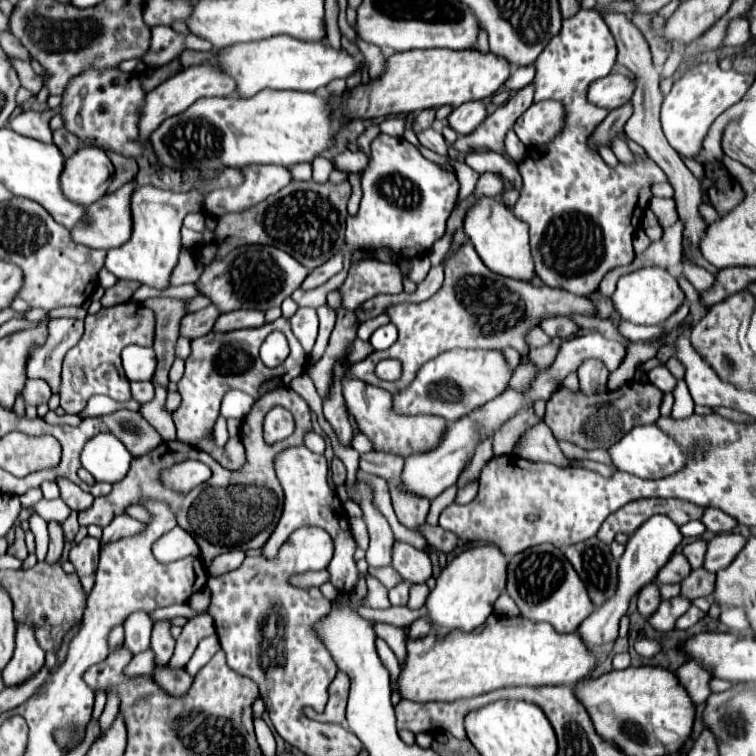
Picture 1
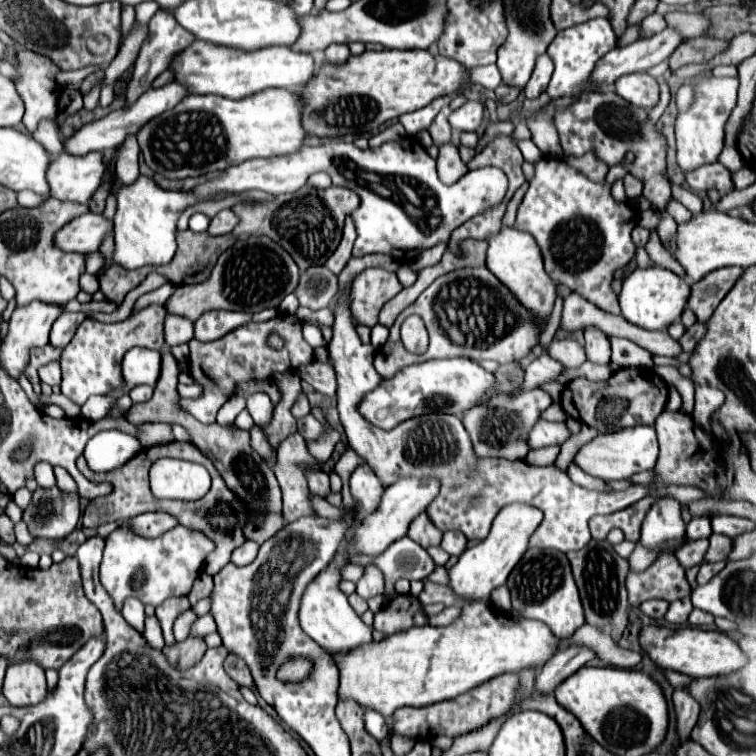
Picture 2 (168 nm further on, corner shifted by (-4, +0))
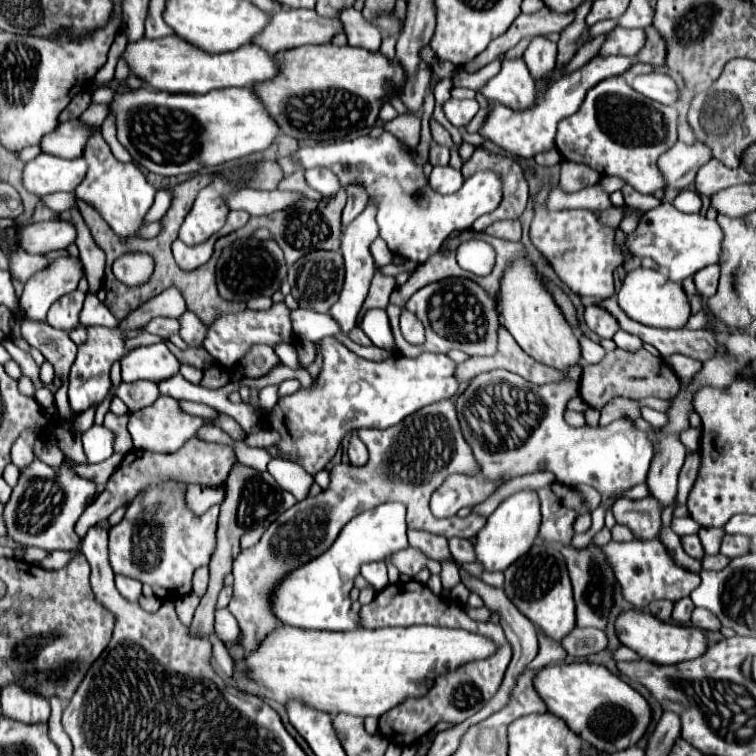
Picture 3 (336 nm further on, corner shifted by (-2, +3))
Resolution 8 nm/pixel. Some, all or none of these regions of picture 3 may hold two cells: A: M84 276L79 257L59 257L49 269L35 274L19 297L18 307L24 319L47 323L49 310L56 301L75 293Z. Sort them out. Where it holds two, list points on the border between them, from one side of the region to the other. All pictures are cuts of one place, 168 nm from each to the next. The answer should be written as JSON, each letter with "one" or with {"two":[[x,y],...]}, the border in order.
{"A":"one"}

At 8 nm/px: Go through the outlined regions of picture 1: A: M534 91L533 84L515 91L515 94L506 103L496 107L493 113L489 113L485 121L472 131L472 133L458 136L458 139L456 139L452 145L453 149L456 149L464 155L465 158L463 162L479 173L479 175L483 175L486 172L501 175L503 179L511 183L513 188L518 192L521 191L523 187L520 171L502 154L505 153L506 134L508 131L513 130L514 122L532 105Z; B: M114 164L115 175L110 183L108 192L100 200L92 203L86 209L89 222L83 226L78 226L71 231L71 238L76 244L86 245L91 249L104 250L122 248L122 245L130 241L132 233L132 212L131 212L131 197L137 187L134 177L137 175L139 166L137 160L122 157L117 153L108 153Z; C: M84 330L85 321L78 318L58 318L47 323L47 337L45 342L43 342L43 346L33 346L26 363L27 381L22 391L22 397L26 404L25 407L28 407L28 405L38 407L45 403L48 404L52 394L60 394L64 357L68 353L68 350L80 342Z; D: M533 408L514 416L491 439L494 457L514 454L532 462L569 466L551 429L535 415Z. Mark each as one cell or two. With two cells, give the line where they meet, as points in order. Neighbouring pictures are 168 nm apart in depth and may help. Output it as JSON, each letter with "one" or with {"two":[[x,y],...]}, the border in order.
{"A":{"two":[[464,155],[471,150],[483,149],[498,152],[501,155]]},"B":{"two":[[133,180],[128,180],[122,186],[107,193]]},"C":{"two":[[27,380],[41,378],[53,393]]},"D":{"two":[[541,420],[529,426],[517,438],[513,448],[514,453]]}}

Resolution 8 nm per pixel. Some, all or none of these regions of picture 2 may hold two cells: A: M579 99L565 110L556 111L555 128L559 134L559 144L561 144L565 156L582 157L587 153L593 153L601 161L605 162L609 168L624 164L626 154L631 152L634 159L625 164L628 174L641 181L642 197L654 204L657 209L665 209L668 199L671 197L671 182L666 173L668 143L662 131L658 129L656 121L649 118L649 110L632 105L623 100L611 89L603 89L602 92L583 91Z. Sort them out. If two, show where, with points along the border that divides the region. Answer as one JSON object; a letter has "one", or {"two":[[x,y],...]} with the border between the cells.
{"A":"one"}

